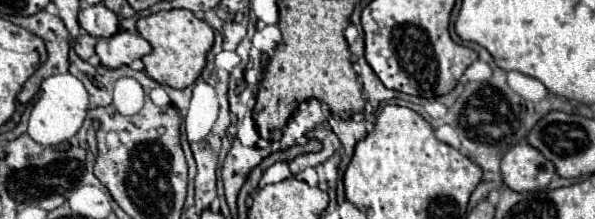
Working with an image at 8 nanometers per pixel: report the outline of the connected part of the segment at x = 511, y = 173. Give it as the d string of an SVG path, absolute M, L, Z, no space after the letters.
M519 143L503 155L501 175L503 183L509 189L525 193L547 187L547 183L555 175L555 167L535 147L531 147L529 143Z

